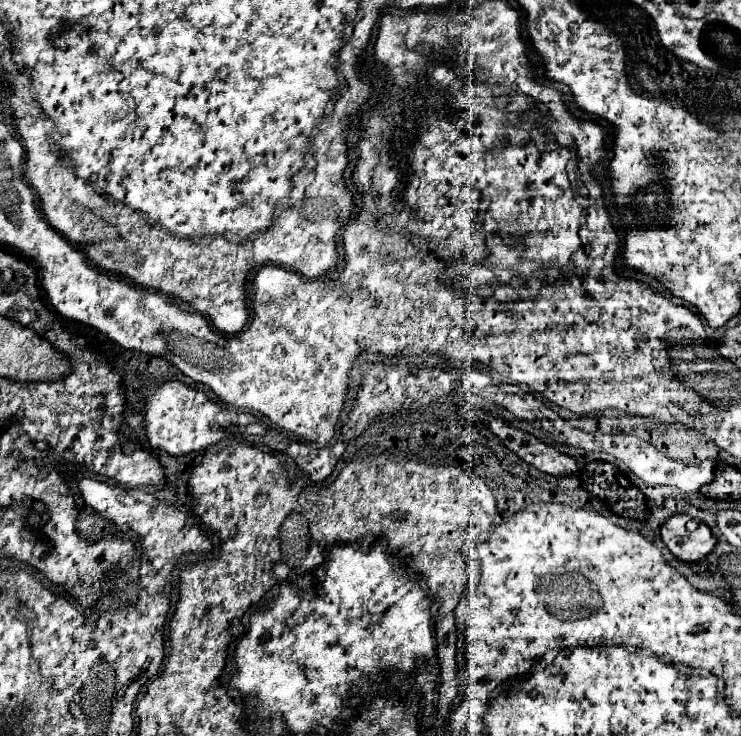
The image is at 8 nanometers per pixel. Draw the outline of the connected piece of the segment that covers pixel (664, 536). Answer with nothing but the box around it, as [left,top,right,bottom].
[659,514,715,562]

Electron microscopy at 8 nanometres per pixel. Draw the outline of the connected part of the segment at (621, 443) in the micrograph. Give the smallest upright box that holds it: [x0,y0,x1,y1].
[609,434,715,496]

